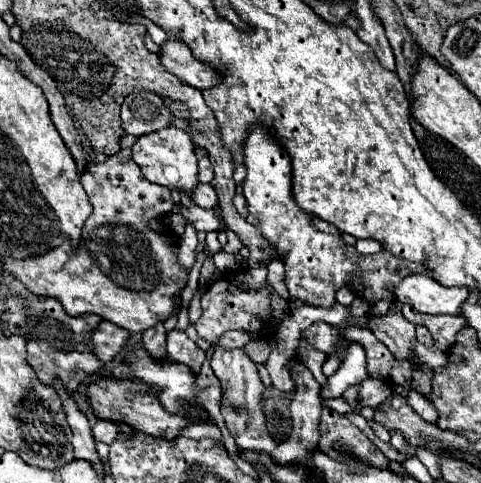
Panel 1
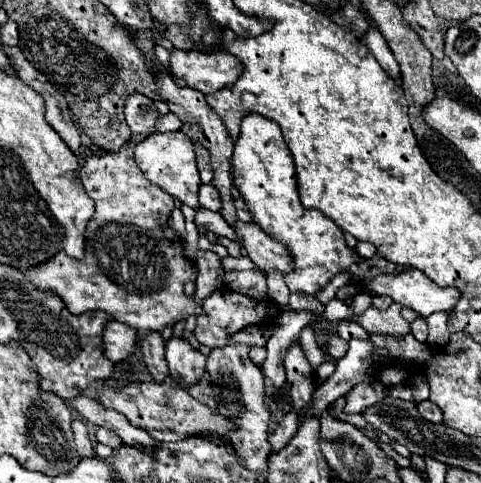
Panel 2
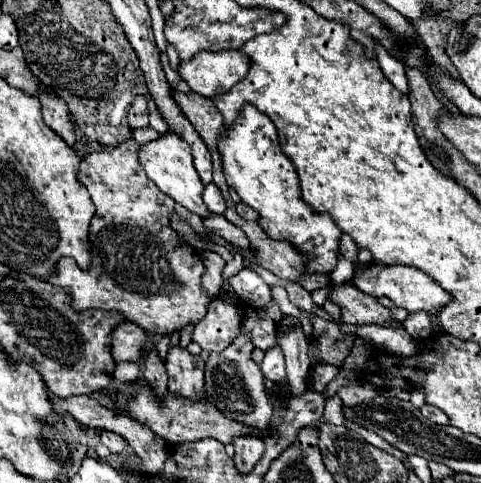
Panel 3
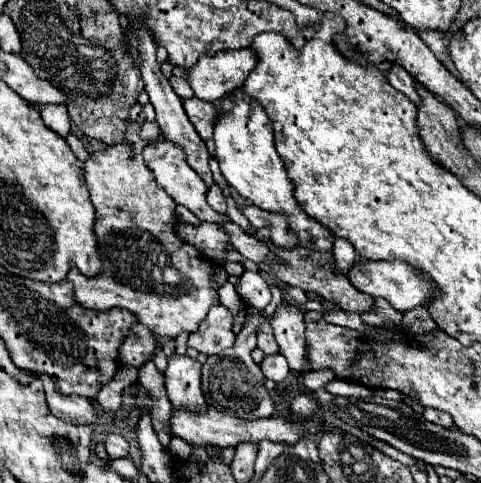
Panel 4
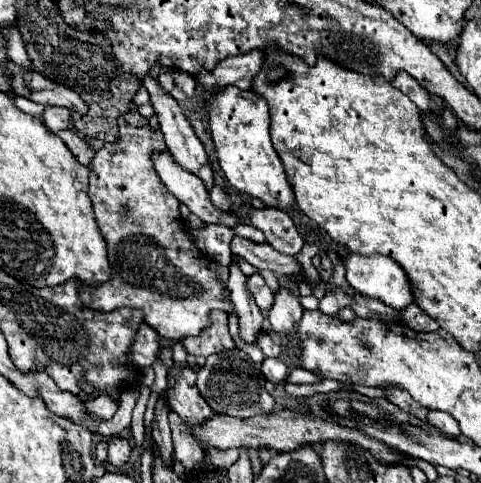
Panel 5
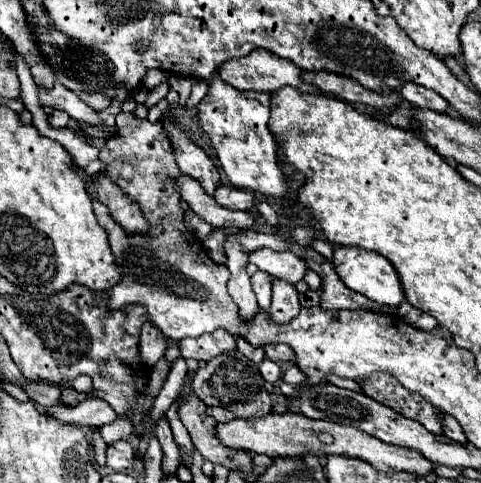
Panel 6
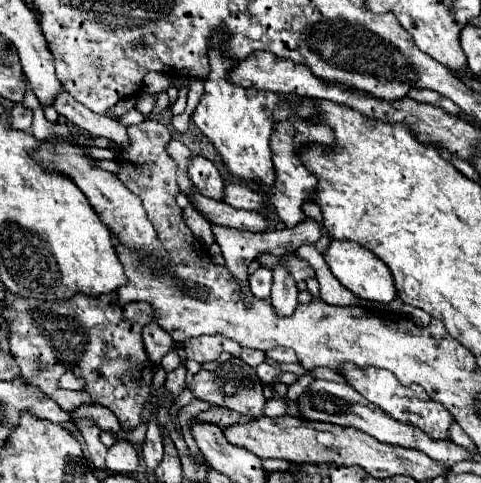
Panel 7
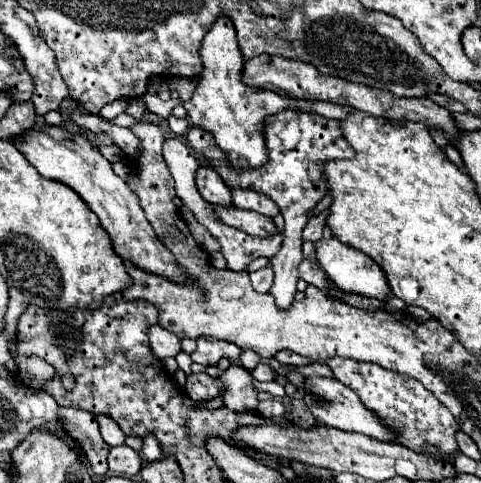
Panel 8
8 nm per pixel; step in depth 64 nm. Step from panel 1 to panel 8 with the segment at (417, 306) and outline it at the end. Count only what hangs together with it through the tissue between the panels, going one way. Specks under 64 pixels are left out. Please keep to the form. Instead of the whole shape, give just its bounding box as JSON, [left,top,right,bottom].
[314,238,390,300]

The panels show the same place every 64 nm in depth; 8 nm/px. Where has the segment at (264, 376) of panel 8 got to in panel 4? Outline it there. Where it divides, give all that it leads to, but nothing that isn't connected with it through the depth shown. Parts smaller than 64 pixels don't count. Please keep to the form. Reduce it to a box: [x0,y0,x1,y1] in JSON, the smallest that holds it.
[260,354,290,382]

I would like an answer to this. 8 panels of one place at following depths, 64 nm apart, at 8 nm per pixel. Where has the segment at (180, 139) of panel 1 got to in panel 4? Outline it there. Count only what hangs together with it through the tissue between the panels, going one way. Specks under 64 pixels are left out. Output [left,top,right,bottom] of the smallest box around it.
[144,140,230,224]

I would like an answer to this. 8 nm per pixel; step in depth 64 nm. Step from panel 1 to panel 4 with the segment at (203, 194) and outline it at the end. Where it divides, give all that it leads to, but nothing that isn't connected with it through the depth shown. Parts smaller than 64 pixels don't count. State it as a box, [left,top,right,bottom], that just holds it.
[208,184,226,212]

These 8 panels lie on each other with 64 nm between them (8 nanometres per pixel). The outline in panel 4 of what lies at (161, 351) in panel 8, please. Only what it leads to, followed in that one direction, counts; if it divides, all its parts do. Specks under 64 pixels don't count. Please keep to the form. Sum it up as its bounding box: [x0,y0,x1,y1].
[120,324,156,368]

